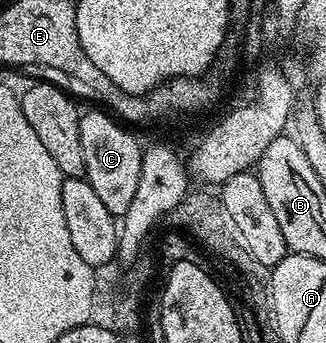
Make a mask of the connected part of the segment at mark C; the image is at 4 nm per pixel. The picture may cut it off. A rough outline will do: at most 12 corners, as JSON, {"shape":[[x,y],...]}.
{"shape":[[101,108],[82,113],[85,179],[114,216],[139,188],[142,143]]}

